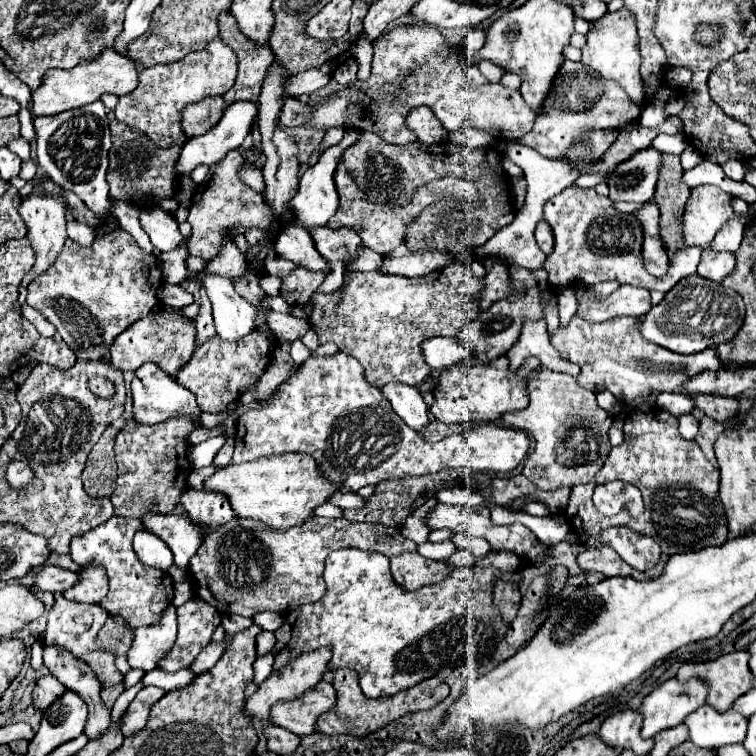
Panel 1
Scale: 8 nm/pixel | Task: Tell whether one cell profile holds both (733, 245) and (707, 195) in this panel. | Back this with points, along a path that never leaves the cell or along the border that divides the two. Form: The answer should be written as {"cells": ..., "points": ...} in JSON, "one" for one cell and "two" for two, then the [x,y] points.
{"cells":"two","points":[[707,249],[713,242],[713,239],[717,237],[717,233],[731,221],[735,213]]}

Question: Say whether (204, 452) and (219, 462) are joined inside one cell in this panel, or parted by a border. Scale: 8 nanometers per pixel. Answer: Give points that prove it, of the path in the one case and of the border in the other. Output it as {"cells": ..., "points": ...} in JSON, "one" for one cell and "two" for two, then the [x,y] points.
{"cells":"two","points":[[212,465],[220,448],[232,436]]}

